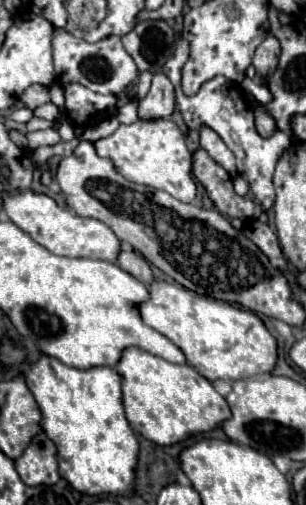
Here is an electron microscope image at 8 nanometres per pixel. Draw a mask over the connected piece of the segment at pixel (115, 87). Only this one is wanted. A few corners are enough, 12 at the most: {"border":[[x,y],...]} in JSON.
{"border":[[54,28],[60,86],[120,94],[138,76],[118,36],[96,44]]}

